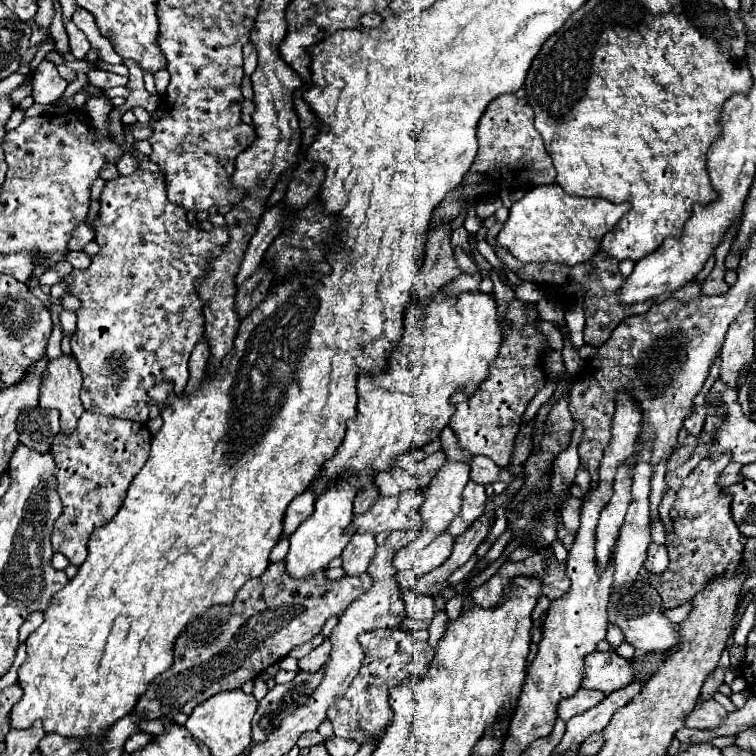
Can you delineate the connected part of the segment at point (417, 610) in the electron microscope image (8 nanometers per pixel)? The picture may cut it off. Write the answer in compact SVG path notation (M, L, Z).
M402 593L406 615L420 621L430 621L434 617L434 599L424 593Z

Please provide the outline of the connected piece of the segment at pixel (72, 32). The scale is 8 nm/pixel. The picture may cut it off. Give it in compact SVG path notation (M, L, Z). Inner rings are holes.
M72 21L66 23L66 33L68 33L68 39L70 39L70 53L76 59L84 59L90 51L90 43L88 43L86 35Z

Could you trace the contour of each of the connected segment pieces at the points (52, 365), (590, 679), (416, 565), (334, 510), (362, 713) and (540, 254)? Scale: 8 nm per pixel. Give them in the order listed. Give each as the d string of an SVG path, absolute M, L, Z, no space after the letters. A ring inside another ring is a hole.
M60 355L58 359L50 359L48 373L44 373L44 385L40 385L38 403L42 409L60 411L60 425L64 433L72 433L84 413L80 387L82 375L76 365L76 357Z
M614 651L606 653L590 653L584 659L584 689L598 689L604 693L612 693L616 689L626 687L634 677L630 661L618 657Z
M444 533L444 535L436 537L422 551L410 551L408 547L404 547L394 557L394 567L398 571L408 571L410 569L418 577L422 577L424 573L430 573L432 569L436 569L438 565L442 565L450 557L452 545L454 545L454 537Z
M344 473L344 477L340 477L340 481L336 481L336 485L328 485L328 489L324 489L324 493L316 499L314 515L308 517L290 535L290 551L286 555L286 571L292 577L306 579L314 571L328 567L328 563L344 551L346 543L352 537L346 529L352 521L352 503L354 503L354 497L358 493L356 487L352 485L352 481L354 481L352 473Z
M402 627L370 629L368 633L360 633L358 641L364 649L360 673L352 679L348 691L336 701L336 705L328 709L328 719L334 725L334 735L364 743L368 739L376 739L376 735L380 735L392 721L388 691L414 675L426 673L428 663L434 657L434 649L428 643L418 641L408 629Z
M540 185L532 187L520 201L510 207L508 221L498 233L498 243L508 247L508 251L522 263L560 263L560 265L578 265L592 259L600 251L602 237L632 209L628 203L614 205L606 199L586 199L566 195L560 185Z

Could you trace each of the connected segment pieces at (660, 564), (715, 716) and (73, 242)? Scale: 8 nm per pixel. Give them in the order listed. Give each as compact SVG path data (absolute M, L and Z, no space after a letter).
M650 543L648 547L648 559L646 559L646 569L652 573L662 573L668 567L668 553L666 553L666 545L658 545L658 543Z
M698 701L696 709L688 713L686 717L686 727L696 727L696 729L708 729L726 717L726 709L718 701Z
M82 223L78 225L74 231L72 231L72 237L68 241L68 251L80 251L86 243L90 243L94 239L94 231L88 223Z

